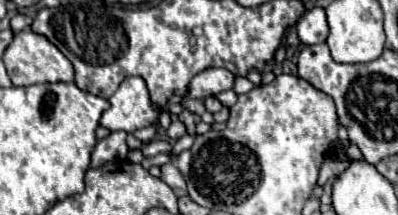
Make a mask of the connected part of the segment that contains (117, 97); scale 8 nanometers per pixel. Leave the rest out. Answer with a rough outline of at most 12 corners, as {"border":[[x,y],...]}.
{"border":[[126,78],[108,102],[100,124],[134,132],[158,122],[146,82]]}

